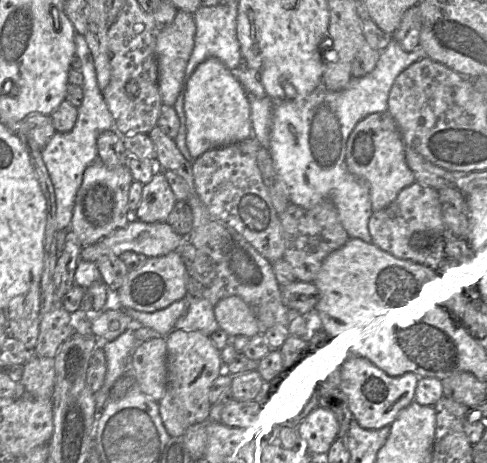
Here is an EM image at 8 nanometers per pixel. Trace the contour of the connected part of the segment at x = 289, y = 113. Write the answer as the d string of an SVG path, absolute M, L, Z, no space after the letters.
M392 40L380 52L372 72L364 77L352 77L340 91L330 91L320 85L302 100L285 101L274 107L268 96L256 98L248 95L252 134L260 146L269 150L290 203L308 209L323 199L330 199L349 237L372 243L368 228L373 214L370 192L348 171L347 140L355 125L366 116L388 111L388 98L396 78L410 65L426 57L422 48L406 52L397 41Z

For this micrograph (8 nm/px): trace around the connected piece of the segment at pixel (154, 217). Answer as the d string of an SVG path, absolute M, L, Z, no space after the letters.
M156 169L151 181L143 185L142 197L133 217L145 223L167 222L176 202L164 171Z

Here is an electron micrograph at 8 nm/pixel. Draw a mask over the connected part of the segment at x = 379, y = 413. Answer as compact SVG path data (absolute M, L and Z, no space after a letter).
M340 351L340 372L337 385L346 396L353 417L364 428L391 425L399 410L414 400L419 378L413 372L389 376L361 354Z

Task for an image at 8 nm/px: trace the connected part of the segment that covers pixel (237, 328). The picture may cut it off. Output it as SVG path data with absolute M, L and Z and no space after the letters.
M237 297L223 299L214 306L215 316L220 329L231 338L254 338L264 334L252 308Z

